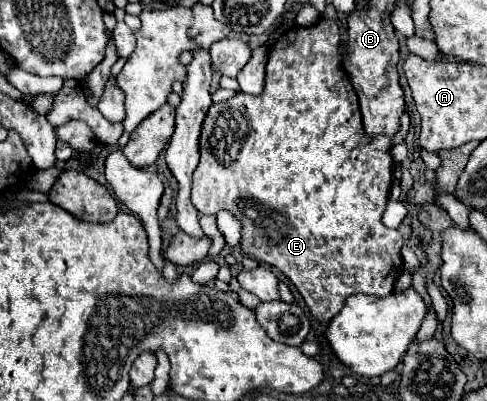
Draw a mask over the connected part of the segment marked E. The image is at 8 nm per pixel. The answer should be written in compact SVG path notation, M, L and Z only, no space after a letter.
M319 20L317 24L303 28L303 26L293 26L289 28L269 50L269 62L267 62L267 80L265 80L265 90L259 96L249 96L243 92L237 92L231 100L211 104L203 128L201 128L201 138L199 138L199 150L201 150L201 160L199 166L193 172L193 192L191 192L191 202L199 210L199 214L215 214L217 210L229 210L241 224L241 248L249 258L255 258L257 262L265 262L281 270L301 292L303 300L311 308L311 314L319 322L329 322L345 304L345 298L351 294L369 294L369 296L387 296L395 288L395 280L399 278L399 270L403 270L403 260L401 260L401 248L403 248L403 236L399 230L387 228L383 224L383 212L387 208L389 200L389 190L391 190L391 140L389 138L367 138L363 132L361 124L361 114L359 114L359 100L355 96L351 78L343 70L339 62L339 28L335 22L325 22Z

